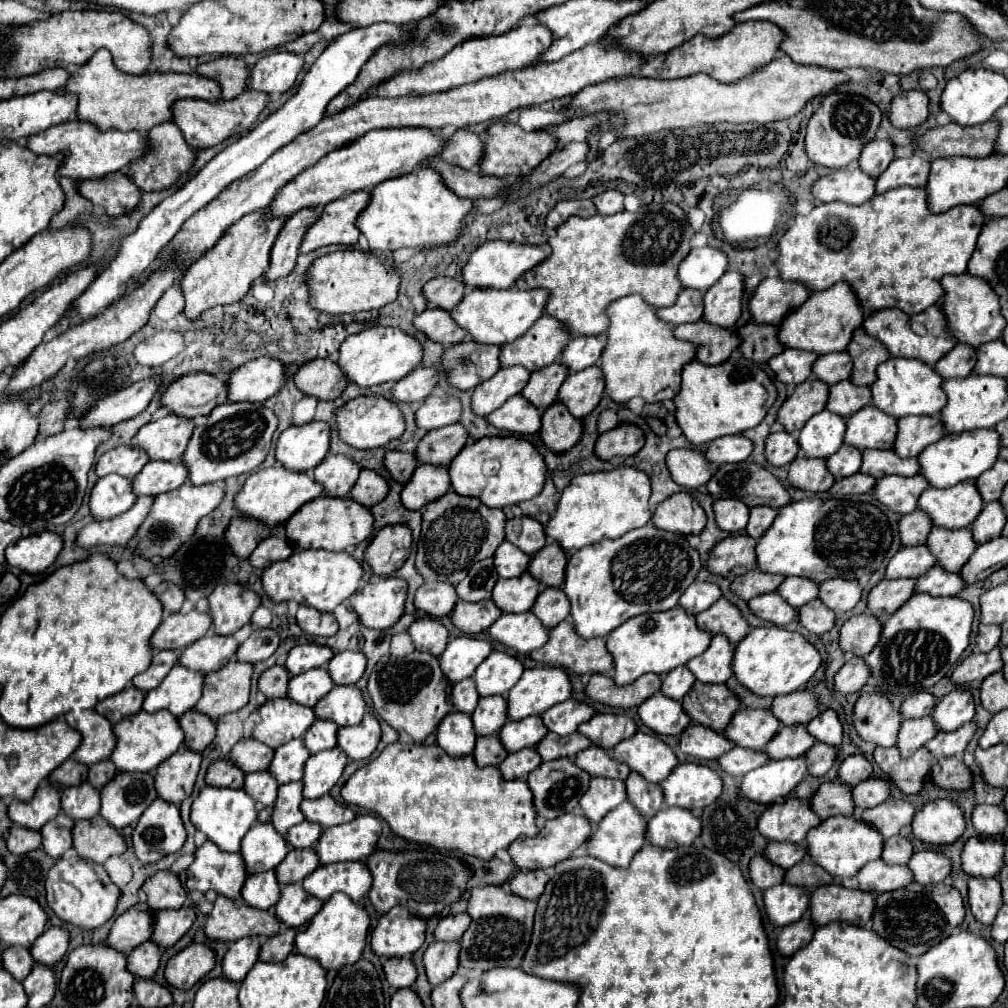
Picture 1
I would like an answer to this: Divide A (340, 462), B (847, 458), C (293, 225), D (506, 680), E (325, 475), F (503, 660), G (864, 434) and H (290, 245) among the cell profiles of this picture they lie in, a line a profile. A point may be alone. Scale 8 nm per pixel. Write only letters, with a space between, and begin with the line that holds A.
A E
B
C H
D F
G

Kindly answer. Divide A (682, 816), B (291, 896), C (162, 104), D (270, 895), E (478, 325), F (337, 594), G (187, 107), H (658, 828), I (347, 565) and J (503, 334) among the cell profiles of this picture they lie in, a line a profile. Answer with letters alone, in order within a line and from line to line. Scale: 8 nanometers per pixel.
A H
B
C
D
E J
F I
G

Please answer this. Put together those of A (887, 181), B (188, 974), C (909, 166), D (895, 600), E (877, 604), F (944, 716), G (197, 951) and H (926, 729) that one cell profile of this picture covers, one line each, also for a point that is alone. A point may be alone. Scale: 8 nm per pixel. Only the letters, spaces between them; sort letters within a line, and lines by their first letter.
A C
B G
D E
F
H

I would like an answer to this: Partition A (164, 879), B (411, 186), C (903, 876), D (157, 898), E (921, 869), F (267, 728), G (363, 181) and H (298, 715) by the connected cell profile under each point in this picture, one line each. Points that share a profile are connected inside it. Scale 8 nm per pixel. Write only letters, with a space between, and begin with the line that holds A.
A D
B
C
E
F H
G

